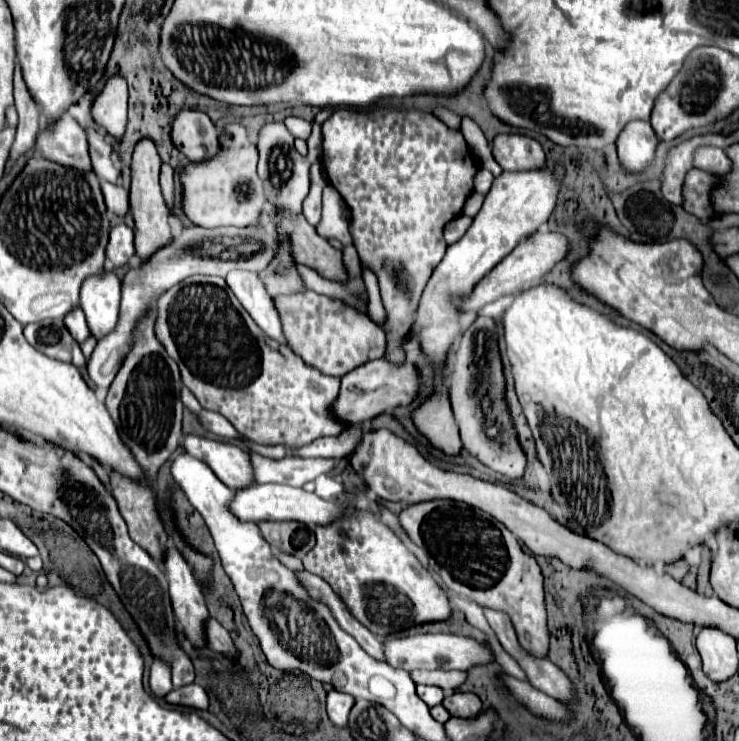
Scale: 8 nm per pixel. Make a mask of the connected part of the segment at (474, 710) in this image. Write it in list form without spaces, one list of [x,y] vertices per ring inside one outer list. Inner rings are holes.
[[[471,692],[447,694],[441,704],[449,710],[451,716],[461,716],[461,718],[475,718],[479,716],[479,712],[483,712],[481,700]]]

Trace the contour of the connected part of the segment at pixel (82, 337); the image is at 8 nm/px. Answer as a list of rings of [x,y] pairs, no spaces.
[[[73,310],[71,314],[67,314],[65,326],[73,334],[73,338],[77,338],[79,344],[83,344],[91,336],[89,326],[87,326],[87,320],[85,320],[85,314],[81,310]]]

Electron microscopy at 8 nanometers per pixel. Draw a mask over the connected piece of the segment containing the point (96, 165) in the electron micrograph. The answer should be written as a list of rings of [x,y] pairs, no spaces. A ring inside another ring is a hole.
[[[87,128],[89,134],[89,154],[93,162],[93,172],[107,180],[107,182],[117,182],[121,178],[121,170],[115,166],[115,152],[111,144],[105,140],[105,136],[93,128]]]

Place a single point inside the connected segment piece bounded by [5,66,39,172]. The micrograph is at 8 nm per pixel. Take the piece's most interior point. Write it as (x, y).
(28, 128)

